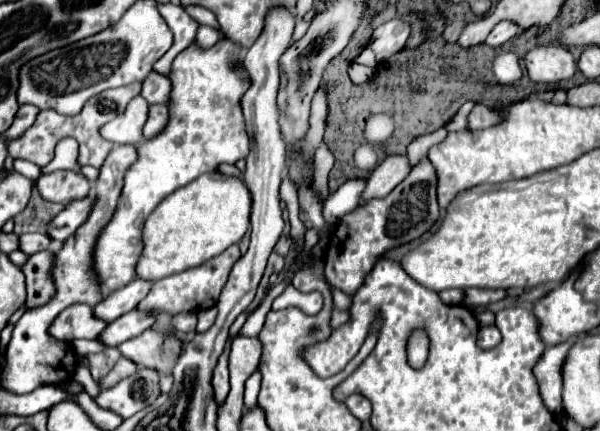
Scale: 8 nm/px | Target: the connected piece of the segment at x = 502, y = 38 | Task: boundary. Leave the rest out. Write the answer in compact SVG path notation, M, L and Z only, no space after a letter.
M508 20L498 22L498 24L492 28L492 32L488 34L486 44L488 44L488 46L500 46L500 44L508 42L510 38L514 38L518 32L520 32L520 28L518 28L514 22L508 22Z

